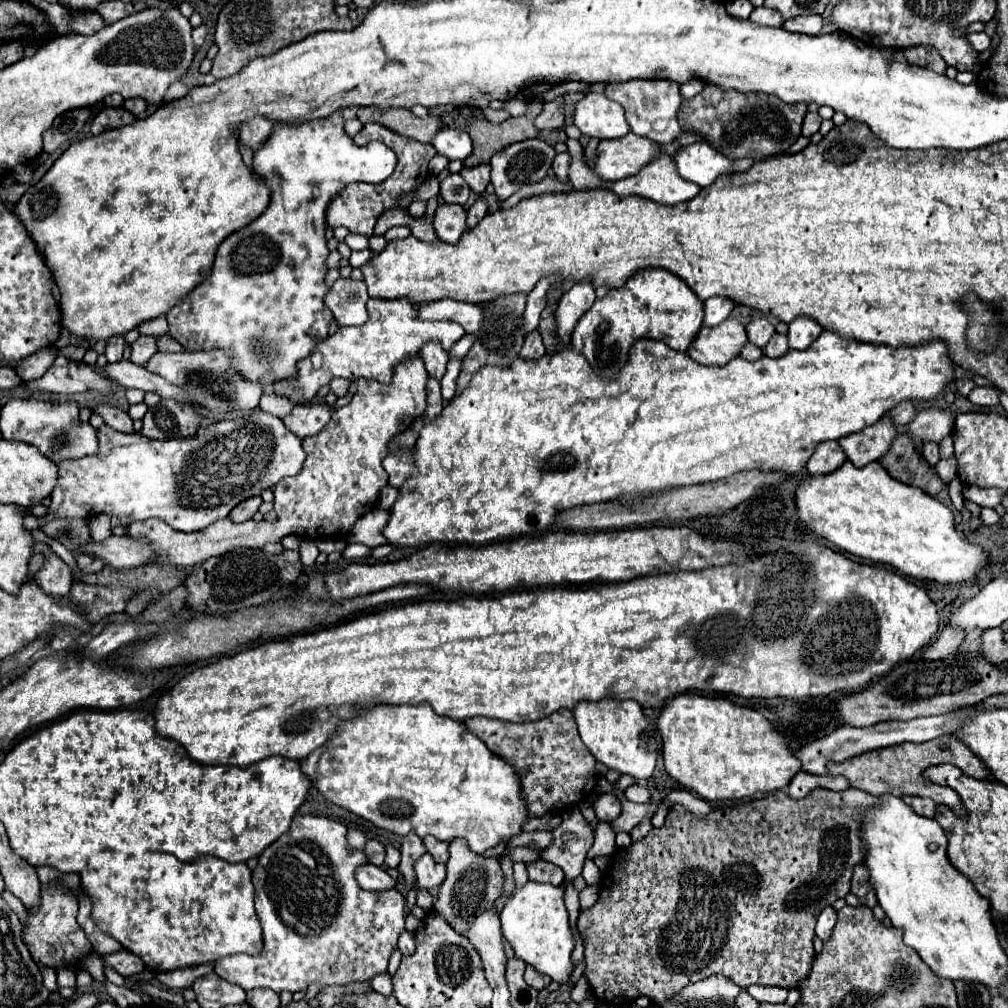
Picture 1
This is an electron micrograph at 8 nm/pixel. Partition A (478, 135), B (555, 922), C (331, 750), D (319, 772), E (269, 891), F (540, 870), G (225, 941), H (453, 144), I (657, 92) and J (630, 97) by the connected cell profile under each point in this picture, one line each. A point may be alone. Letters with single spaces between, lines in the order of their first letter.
A
B
C D
E
F
G
H
I J

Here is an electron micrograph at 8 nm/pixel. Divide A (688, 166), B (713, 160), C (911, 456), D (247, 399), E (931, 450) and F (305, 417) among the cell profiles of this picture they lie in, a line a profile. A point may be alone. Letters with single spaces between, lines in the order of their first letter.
A B
C
D
E
F

